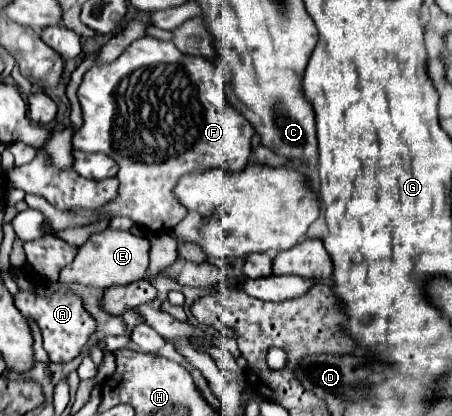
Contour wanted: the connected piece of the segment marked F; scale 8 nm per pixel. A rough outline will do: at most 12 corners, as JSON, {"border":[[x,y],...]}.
{"border":[[134,40],[84,74],[72,146],[118,162],[100,218],[170,232],[184,174],[254,128],[214,62]]}

